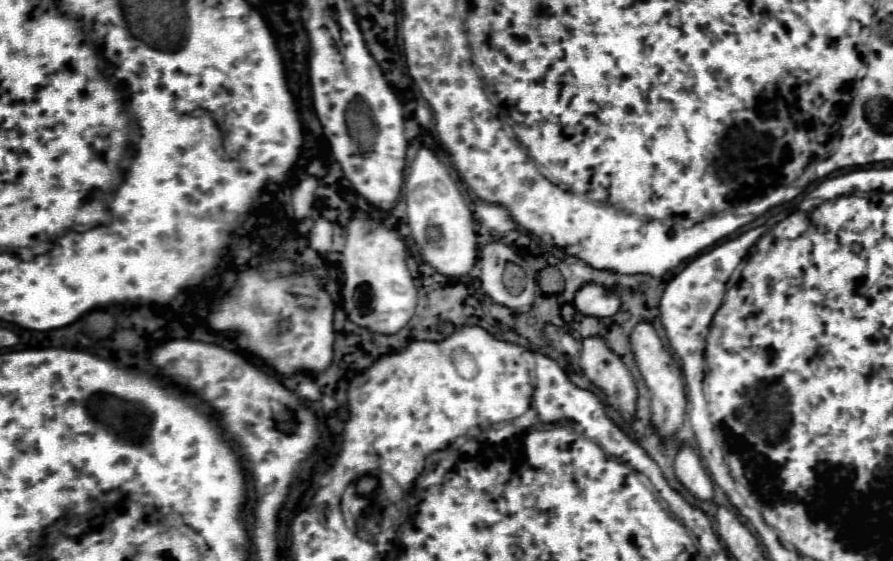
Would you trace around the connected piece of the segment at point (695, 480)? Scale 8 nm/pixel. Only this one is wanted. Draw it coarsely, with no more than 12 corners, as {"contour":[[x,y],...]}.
{"contour":[[681,444],[675,474],[693,496],[711,500],[713,482],[693,446]]}

